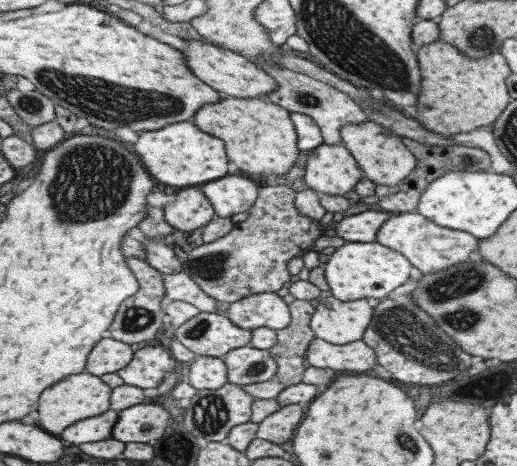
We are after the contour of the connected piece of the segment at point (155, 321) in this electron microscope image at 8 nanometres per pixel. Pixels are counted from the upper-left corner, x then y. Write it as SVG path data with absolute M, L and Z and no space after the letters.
M127 257L126 263L136 279L138 289L134 295L120 302L116 315L113 317L114 321L108 327L106 337L130 345L131 343L145 342L152 339L156 330L160 328L162 321L166 317L165 313L160 309L160 301L165 295L165 289L163 286L163 274L150 267L144 259Z

